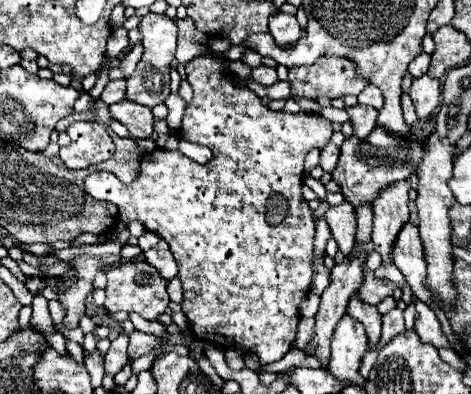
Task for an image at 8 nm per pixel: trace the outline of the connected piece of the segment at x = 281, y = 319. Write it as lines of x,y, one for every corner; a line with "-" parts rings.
206,52
200,54
196,58
192,58
192,62
186,64
186,80
190,82
192,90
194,90
194,102
190,106
186,106
184,118
182,118
182,126
180,126
180,138
200,144
200,146
208,146
212,150
212,160
206,164
198,164
192,162
190,158
186,158
182,152
170,152
170,150
160,150
156,148
150,154
142,156
142,164
140,164
140,174
134,182
124,184
120,182
112,172
90,172
84,180
86,192
98,200
106,200
118,206
120,210
120,220
122,222
130,222
130,220
140,220
146,230
158,234
160,238
164,238
178,262
178,276
182,280
182,288
184,288
184,300
182,300
182,310
190,322
190,330
200,338
200,340
210,340
216,346
222,348
246,348
248,352
256,354
260,364
272,364
276,360
280,360
294,344
296,340
296,330
298,330
298,320
300,320
300,312
298,306
302,302
302,298
310,292
310,284
314,278
314,234
316,234
316,224
312,218
312,210
308,208
304,196
302,196
302,178
304,178
304,158
308,154
308,150
312,146
324,146
326,140
332,136
332,124
312,112
298,112
298,114
288,114
288,112
274,112
270,110
266,104
262,104
260,96
256,96
250,88
234,82
230,78
230,70
226,66
226,60
222,56
216,56
214,52

